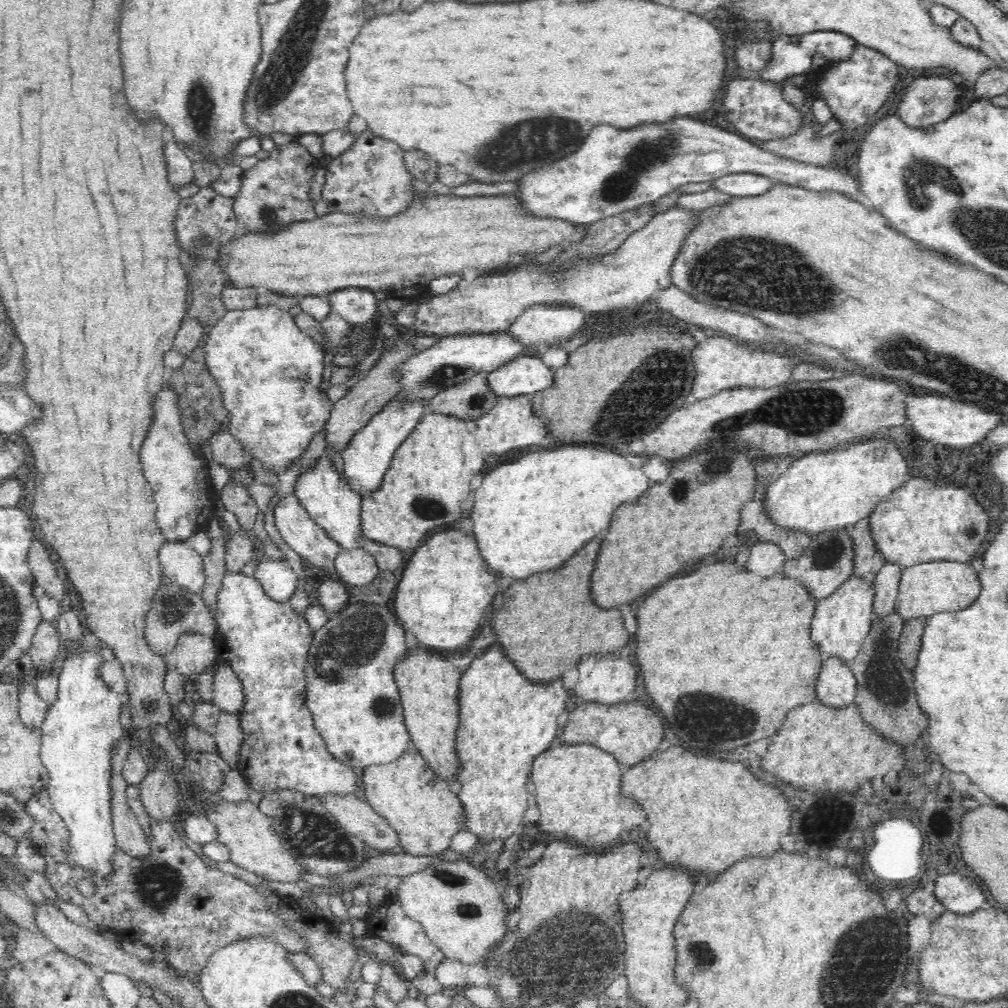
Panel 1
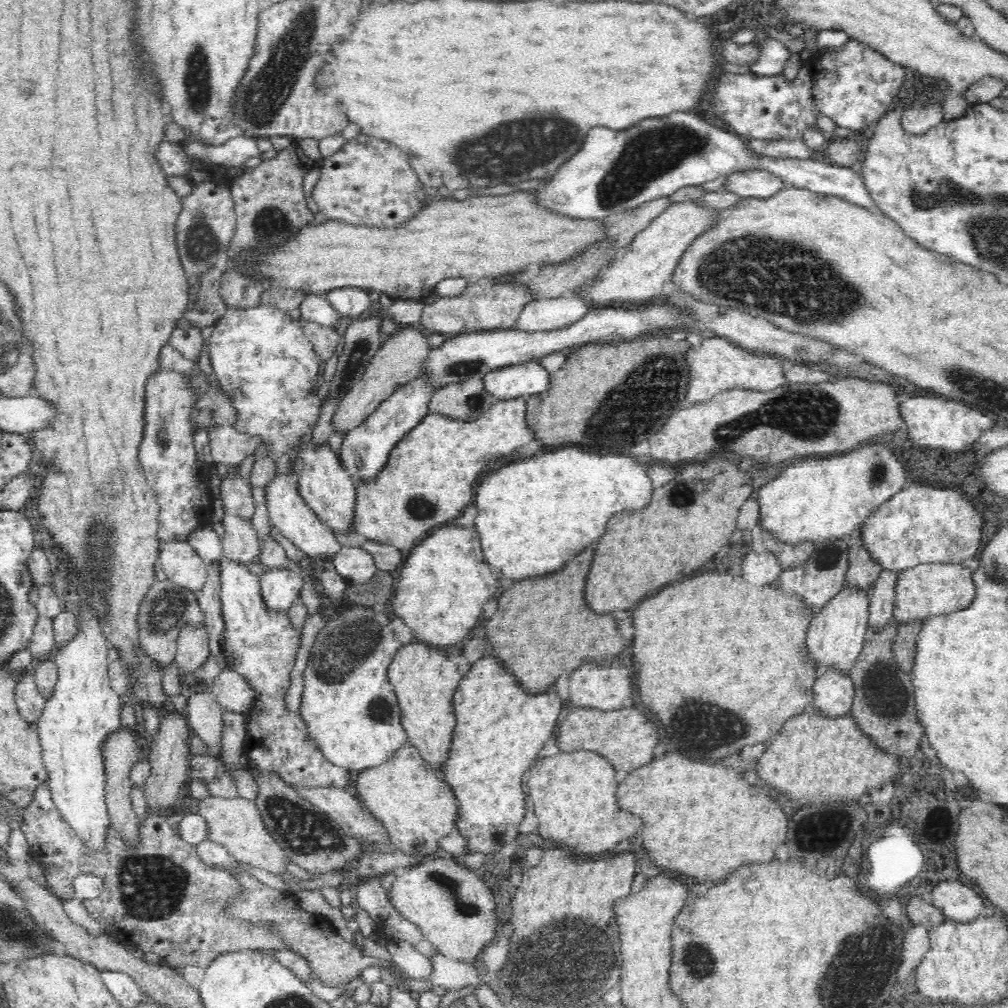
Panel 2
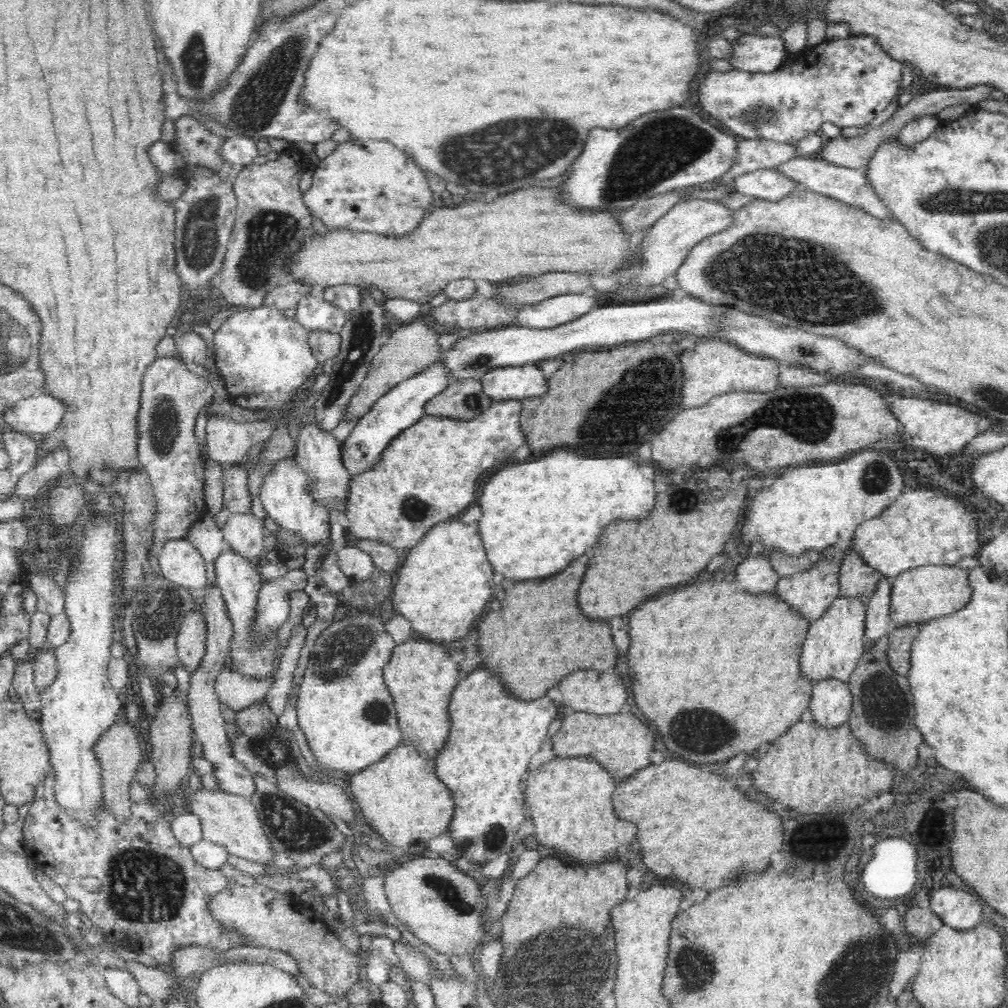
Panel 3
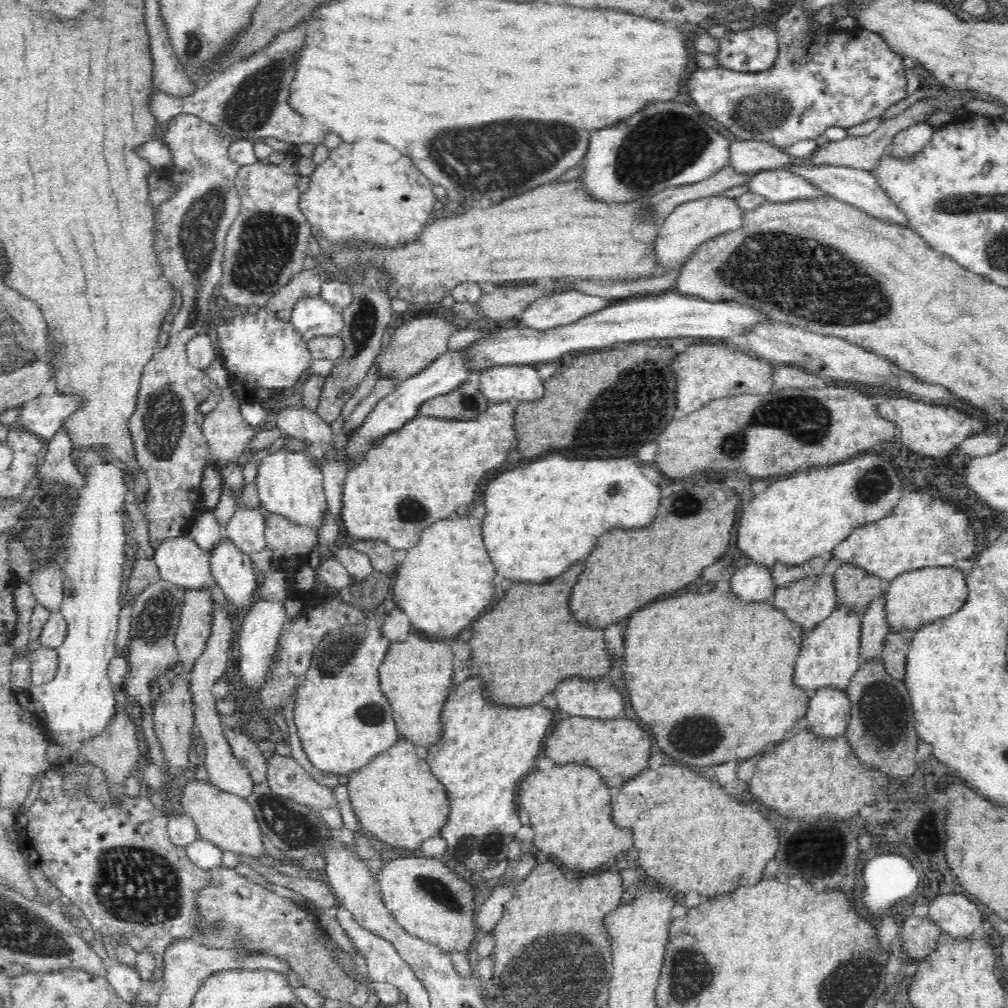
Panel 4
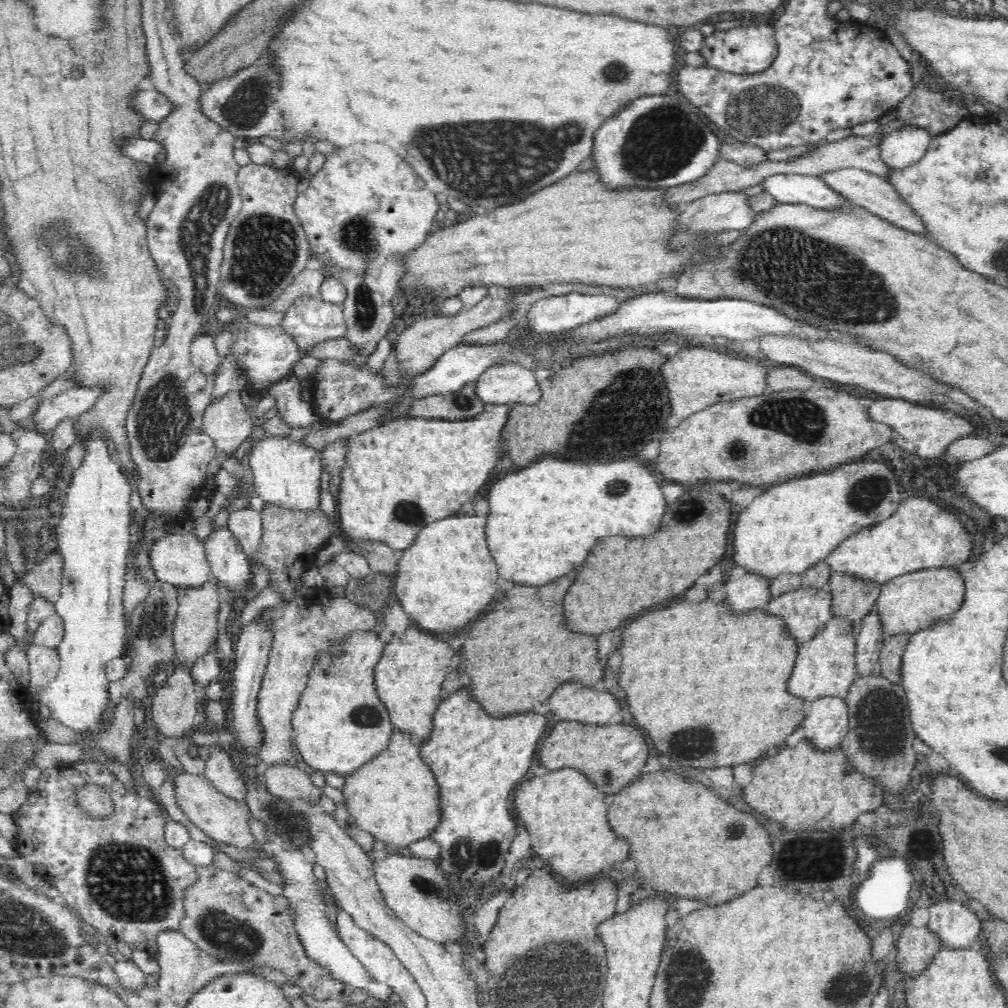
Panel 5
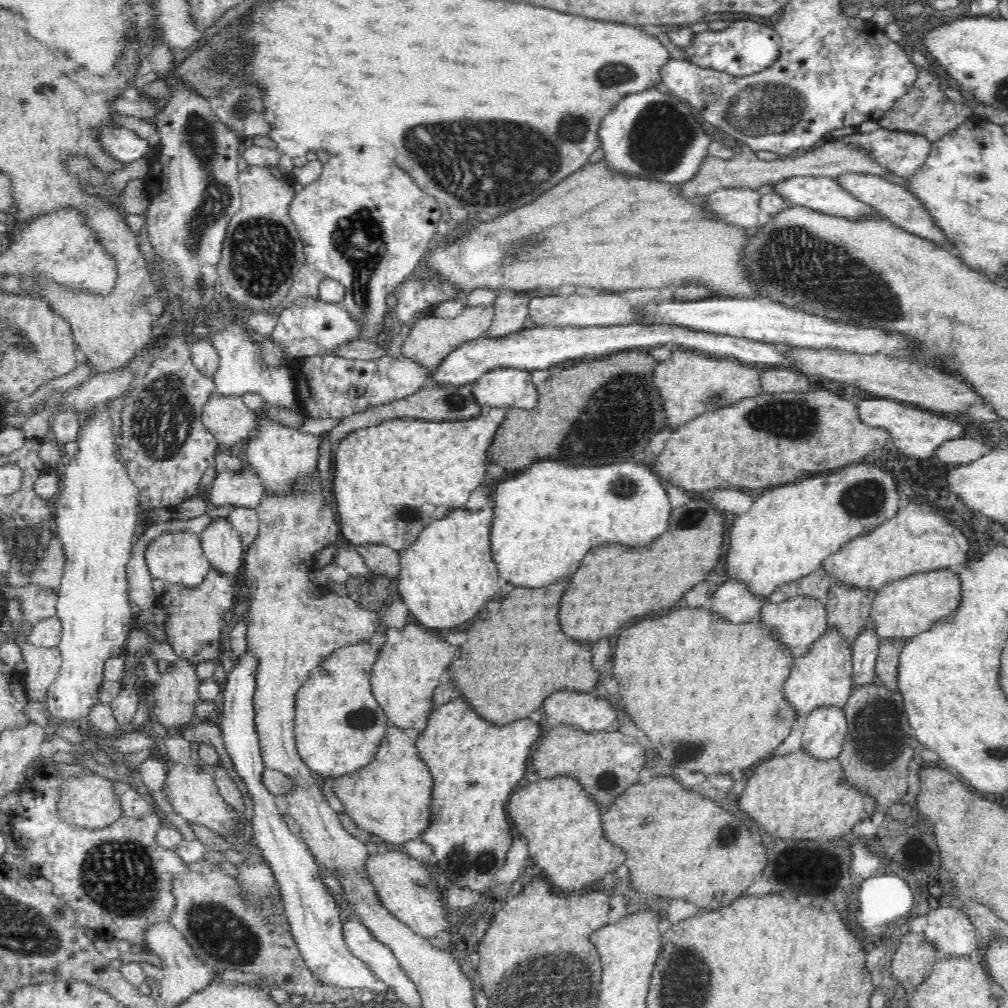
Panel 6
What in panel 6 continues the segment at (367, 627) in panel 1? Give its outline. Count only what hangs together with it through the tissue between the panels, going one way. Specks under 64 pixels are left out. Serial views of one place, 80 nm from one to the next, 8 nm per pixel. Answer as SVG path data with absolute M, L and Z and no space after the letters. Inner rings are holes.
M369 639L335 648L334 652L310 673L305 686L297 694L294 727L297 752L306 766L323 778L337 779L370 764L387 738L389 719L377 702L371 684L372 668L378 660L380 650L381 647L372 644Z

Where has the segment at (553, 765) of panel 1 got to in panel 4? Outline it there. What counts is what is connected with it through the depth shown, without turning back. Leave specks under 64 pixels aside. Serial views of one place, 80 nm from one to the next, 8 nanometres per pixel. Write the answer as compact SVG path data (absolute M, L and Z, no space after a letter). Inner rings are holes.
M568 761L555 764L550 770L530 770L521 779L518 790L519 808L534 830L532 843L572 872L592 872L612 854L632 846L632 830L618 826L612 818L610 796L614 790L592 765Z

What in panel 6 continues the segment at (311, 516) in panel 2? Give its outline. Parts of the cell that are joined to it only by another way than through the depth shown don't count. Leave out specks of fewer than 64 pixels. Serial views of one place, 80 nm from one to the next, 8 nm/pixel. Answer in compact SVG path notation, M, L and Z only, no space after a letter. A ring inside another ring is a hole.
M246 392L243 394L243 403L251 408L260 420L252 435L247 439L248 447L242 456L244 463L251 467L262 483L266 499L290 498L290 496L296 496L296 492L300 494L296 488L307 479L314 479L319 474L319 437L272 421L268 417L268 411L262 413L266 402L261 394Z

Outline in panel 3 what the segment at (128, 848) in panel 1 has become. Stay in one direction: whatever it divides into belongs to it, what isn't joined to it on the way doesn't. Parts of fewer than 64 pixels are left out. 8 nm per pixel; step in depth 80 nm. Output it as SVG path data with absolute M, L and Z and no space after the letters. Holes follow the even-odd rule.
M121 718L120 722L114 724L114 727L106 730L101 735L101 740L98 740L94 750L102 767L103 803L105 808L110 810L110 814L118 823L126 825L130 823L133 816L130 782L133 780L136 769L142 763L142 750L139 748L138 738L132 723Z

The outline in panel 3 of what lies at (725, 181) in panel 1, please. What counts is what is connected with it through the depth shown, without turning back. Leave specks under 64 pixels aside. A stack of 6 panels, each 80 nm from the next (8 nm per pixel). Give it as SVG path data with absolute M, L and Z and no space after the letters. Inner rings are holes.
M757 168L756 170L745 172L734 177L730 184L734 192L752 199L782 200L786 193L798 189L790 179L786 179L783 174L776 172L773 168Z

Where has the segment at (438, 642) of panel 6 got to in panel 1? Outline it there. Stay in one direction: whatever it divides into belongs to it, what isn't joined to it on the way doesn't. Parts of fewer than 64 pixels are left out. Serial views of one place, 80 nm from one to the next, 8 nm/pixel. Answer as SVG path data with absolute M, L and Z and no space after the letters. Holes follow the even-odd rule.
M421 646L414 648L414 650L409 650L409 655L394 666L394 674L400 690L406 727L410 731L412 747L422 754L427 764L432 767L433 771L436 770L436 774L442 780L456 782L461 774L462 764L457 750L456 734L461 716L459 689L463 674L452 663L452 658L440 659L440 656L428 653Z

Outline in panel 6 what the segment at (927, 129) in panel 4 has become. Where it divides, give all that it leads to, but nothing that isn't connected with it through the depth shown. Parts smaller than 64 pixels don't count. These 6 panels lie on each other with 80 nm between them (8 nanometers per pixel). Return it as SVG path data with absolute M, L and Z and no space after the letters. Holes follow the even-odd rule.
M882 126L868 133L855 132L841 140L870 149L876 163L902 178L909 177L926 160L933 143L918 131L906 132Z

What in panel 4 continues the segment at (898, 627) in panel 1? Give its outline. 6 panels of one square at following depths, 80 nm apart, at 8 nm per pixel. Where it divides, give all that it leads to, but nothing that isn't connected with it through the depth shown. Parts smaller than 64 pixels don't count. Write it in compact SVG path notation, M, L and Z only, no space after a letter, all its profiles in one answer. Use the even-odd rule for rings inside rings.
M878 654L862 660L845 692L852 704L846 735L857 756L866 765L880 769L890 778L909 780L919 763L914 757L922 740L914 726L912 700L904 680L890 676L882 654Z

